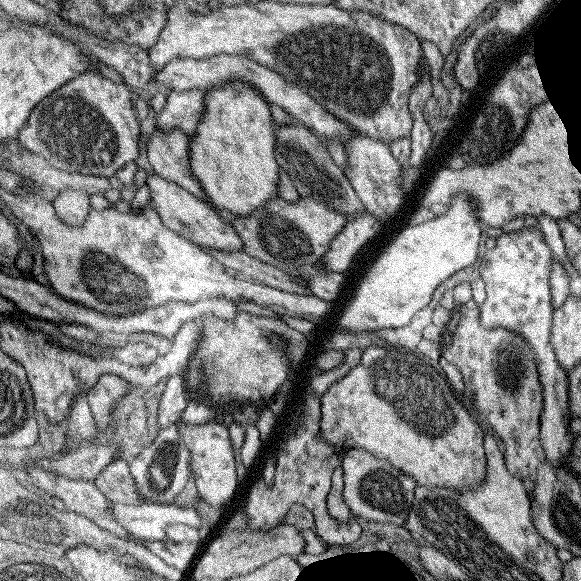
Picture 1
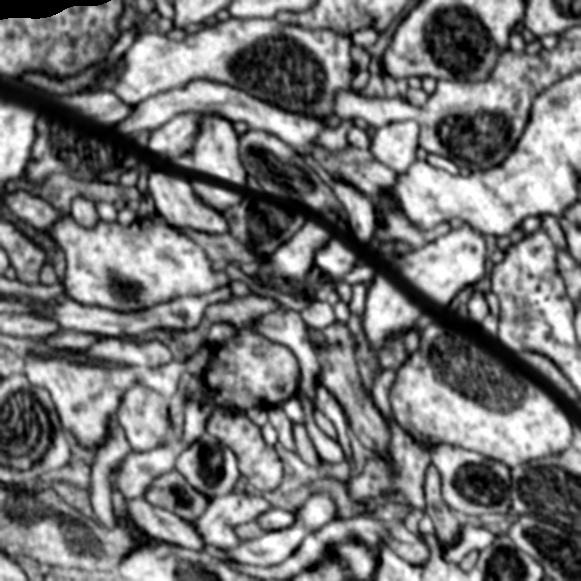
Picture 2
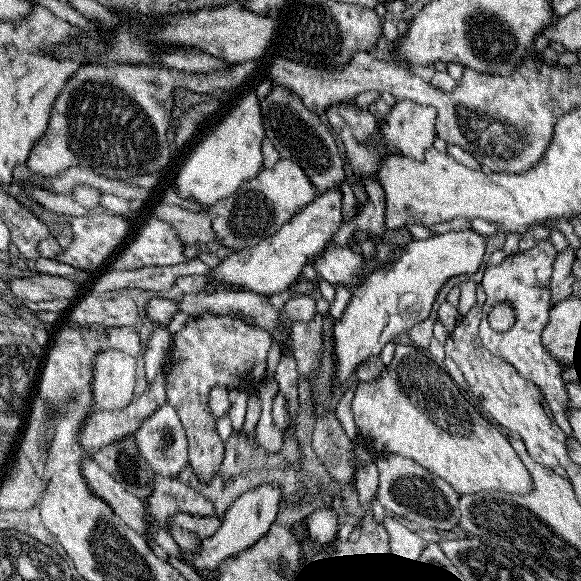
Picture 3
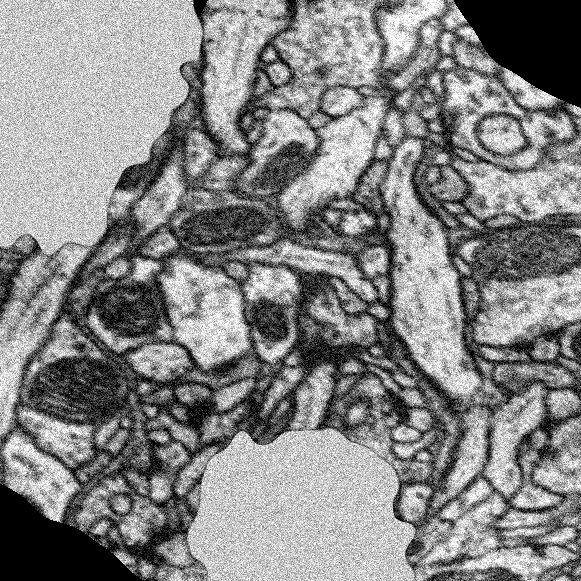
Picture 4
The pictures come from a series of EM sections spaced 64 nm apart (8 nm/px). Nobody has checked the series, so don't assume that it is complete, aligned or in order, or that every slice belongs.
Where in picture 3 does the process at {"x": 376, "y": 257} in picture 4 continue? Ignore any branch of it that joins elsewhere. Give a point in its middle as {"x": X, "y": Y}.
{"x": 342, "y": 267}

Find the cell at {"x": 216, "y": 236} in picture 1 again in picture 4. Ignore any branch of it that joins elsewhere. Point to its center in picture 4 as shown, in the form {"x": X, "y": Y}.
{"x": 157, "y": 362}

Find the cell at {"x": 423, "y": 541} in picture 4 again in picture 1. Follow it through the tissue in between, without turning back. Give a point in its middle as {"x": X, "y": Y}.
{"x": 115, "y": 481}

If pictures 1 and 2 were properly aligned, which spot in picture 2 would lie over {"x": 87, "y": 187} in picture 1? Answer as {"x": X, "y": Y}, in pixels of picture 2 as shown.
{"x": 102, "y": 198}

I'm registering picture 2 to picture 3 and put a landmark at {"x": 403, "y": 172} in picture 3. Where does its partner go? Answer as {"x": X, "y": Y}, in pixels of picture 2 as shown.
{"x": 387, "y": 190}

